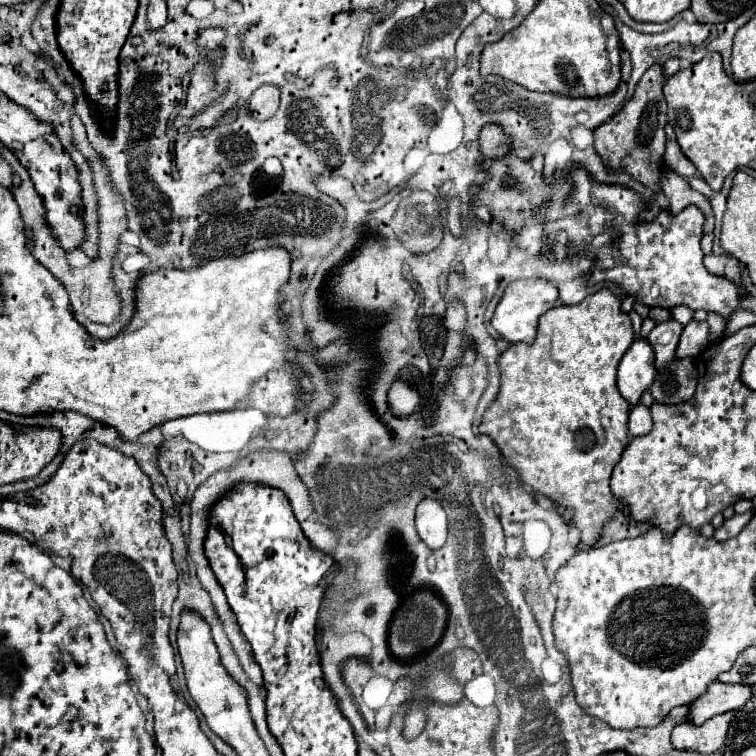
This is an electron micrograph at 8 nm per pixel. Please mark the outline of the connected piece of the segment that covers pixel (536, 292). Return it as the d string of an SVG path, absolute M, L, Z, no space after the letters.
M527 278L527 280L517 280L513 284L509 284L509 288L505 290L495 316L491 320L493 328L511 344L517 342L527 342L531 344L537 336L537 326L539 326L539 316L545 314L549 308L557 306L559 302L559 290L553 282L545 280L545 278Z

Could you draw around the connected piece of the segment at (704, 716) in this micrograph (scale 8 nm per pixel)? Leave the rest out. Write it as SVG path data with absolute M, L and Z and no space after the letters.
M711 682L697 700L689 704L689 722L695 726L701 726L709 718L729 712L729 710L739 710L747 700L751 698L751 688L749 686L735 686L735 684L721 684L721 682Z

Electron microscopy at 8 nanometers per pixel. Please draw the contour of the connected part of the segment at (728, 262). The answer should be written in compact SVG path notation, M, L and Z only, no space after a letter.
M707 254L705 256L705 264L707 264L707 270L719 274L719 276L725 276L725 278L731 278L733 282L739 282L741 280L741 270L739 270L739 260L729 256L729 254Z

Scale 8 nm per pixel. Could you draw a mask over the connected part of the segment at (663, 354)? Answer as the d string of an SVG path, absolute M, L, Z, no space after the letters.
M677 320L661 322L661 324L657 324L657 326L651 330L651 334L649 334L647 340L649 340L649 344L651 344L653 350L655 350L657 370L661 370L663 366L667 366L667 364L675 358L675 348L677 348L681 330L683 330L683 326L681 326Z

